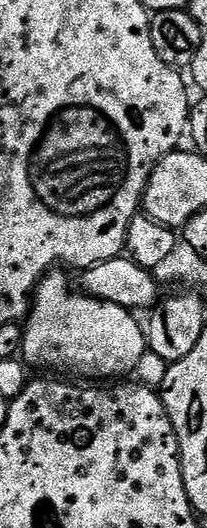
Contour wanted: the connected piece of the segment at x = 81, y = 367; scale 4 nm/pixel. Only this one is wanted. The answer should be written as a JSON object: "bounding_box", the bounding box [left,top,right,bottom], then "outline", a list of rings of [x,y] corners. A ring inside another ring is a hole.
{"bounding_box":[20,269,147,381],"outline":[[[54,269],[45,276],[33,292],[27,322],[24,324],[25,339],[21,343],[20,354],[30,368],[50,367],[50,372],[70,371],[82,375],[85,381],[117,381],[128,373],[136,372],[139,361],[147,350],[147,335],[137,324],[138,316],[128,307],[120,307],[105,299],[98,299],[88,293],[69,288],[69,279],[61,269]]]}

